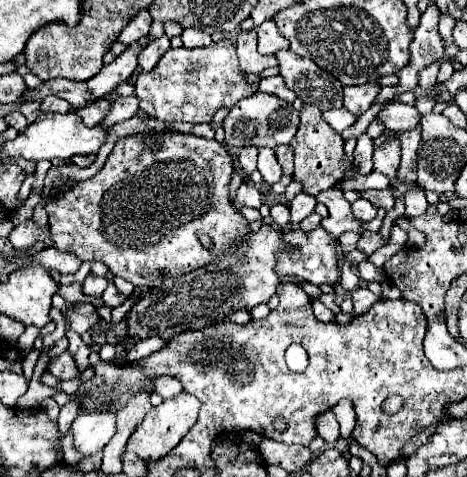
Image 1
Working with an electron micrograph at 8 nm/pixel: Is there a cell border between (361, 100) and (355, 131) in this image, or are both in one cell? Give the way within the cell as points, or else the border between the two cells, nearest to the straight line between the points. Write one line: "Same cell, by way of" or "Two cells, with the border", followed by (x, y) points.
Two cells, with the border (358, 117), (362, 113), (365, 113), (375, 103)

